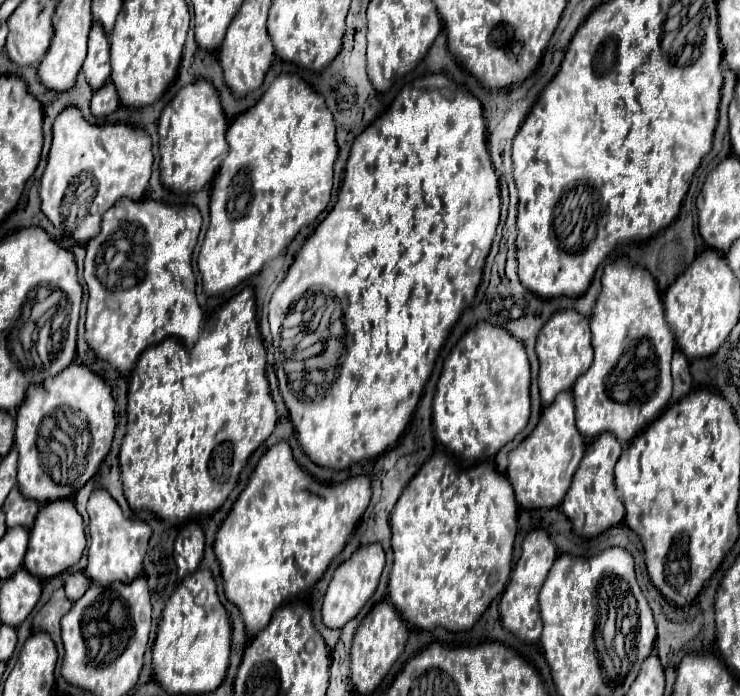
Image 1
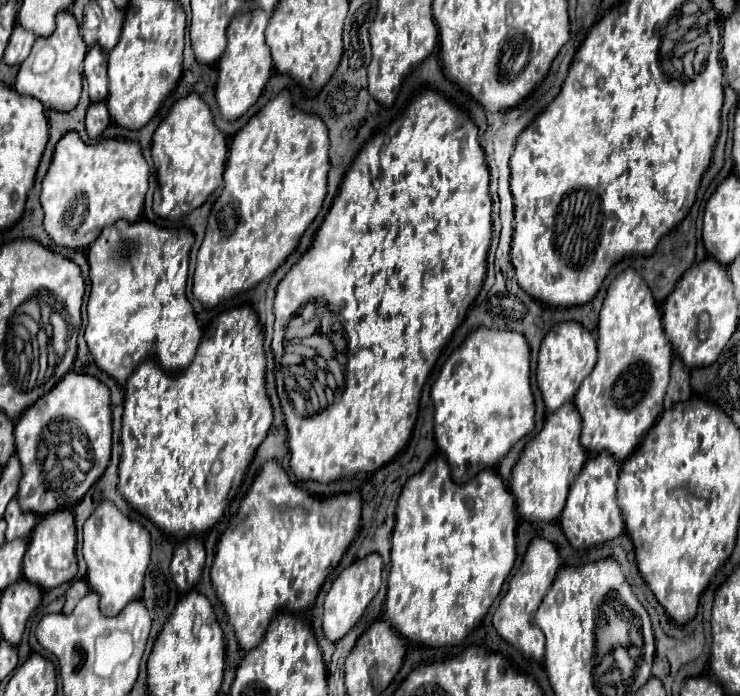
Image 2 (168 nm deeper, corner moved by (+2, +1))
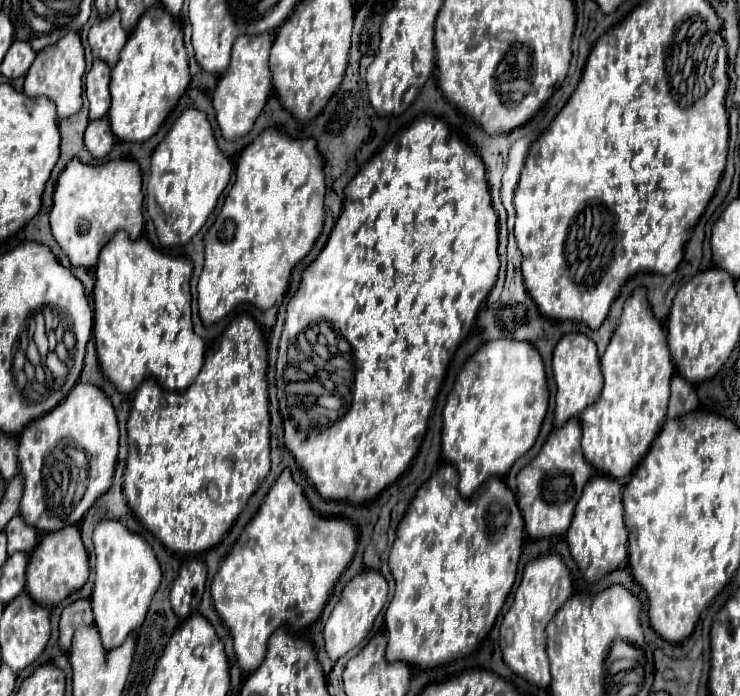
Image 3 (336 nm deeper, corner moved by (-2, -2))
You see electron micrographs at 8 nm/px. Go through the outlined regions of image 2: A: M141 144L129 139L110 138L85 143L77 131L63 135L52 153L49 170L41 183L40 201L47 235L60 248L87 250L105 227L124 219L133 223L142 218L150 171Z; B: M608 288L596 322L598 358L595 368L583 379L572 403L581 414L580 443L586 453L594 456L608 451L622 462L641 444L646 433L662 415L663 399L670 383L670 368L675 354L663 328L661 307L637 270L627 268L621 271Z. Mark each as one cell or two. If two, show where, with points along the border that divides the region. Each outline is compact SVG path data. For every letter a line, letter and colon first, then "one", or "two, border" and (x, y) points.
A: one
B: one

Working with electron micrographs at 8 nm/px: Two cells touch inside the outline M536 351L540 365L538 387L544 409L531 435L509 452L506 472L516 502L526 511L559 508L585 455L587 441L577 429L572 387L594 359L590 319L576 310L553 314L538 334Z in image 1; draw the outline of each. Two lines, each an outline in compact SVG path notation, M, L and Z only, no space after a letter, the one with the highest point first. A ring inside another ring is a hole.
M560 310L543 325L536 341L539 360L539 391L544 407L553 404L560 392L572 389L581 374L589 370L593 359L590 319L576 310Z
M572 389L560 392L553 404L544 407L539 424L508 454L506 477L521 510L554 509L562 505L575 471L585 455L587 441L576 425Z

